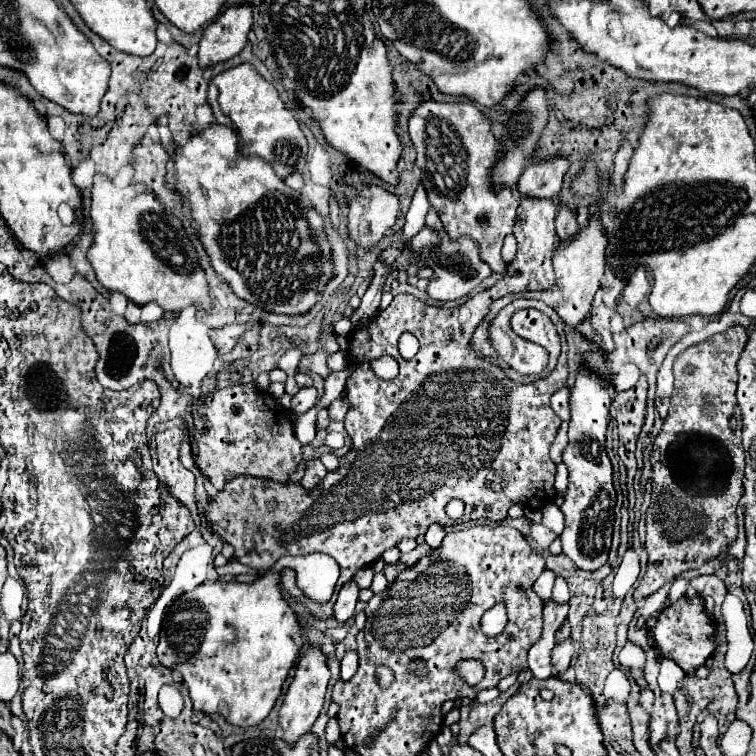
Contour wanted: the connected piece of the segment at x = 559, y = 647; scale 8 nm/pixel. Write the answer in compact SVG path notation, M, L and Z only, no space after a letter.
M571 638L563 640L561 644L555 644L555 648L551 650L551 662L557 672L565 672L569 668L569 662L573 658L573 648L575 648L575 644Z

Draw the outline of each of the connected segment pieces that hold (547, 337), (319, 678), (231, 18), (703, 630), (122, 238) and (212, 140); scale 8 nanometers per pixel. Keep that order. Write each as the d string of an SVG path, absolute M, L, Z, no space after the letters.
M519 310L511 318L511 326L515 334L519 334L521 338L541 344L549 352L551 366L557 364L557 356L561 352L561 340L549 316L545 316L539 310Z
M309 644L307 650L301 650L295 678L293 678L293 682L291 682L287 694L285 694L283 706L279 710L279 724L285 732L283 740L287 744L295 744L295 740L299 740L305 732L309 732L309 728L317 720L321 706L323 706L323 696L325 696L329 678L331 678L331 672L329 672L329 666L327 666L327 656L321 652L321 648Z
M251 4L227 8L215 22L211 22L199 40L199 66L207 68L229 60L247 44L247 34L253 26Z
M693 596L693 598L677 600L675 604L667 606L659 614L657 624L653 628L653 638L655 638L655 644L657 644L659 652L665 658L675 660L687 674L693 674L699 666L703 666L707 662L707 658L715 650L713 632L715 632L713 622L711 622L705 606L703 606L703 600L699 596Z
M97 176L97 182L93 186L91 196L91 220L93 220L93 232L95 242L89 248L89 262L97 274L97 280L109 290L109 292L121 292L131 302L145 306L147 302L157 302L165 314L179 314L181 310L195 306L201 310L211 310L211 294L209 294L209 282L205 278L205 272L199 264L195 246L185 232L181 220L167 212L165 206L155 198L153 190L145 184L133 184L129 188L117 188L111 184L107 176Z
M213 124L213 126L207 126L205 130L201 130L199 134L193 134L185 146L179 146L177 144L177 150L175 154L171 156L171 162L175 166L175 176L177 176L177 192L187 198L191 202L191 216L199 222L199 238L211 258L211 264L213 264L213 270L233 288L233 292L243 298L245 302L261 308L261 310L267 310L267 312L275 312L275 314L289 314L289 316L297 316L297 314L307 314L319 294L325 290L327 282L335 276L335 266L333 266L333 260L331 260L331 244L327 240L327 234L325 234L325 220L321 214L317 214L313 208L309 208L299 192L293 194L293 190L275 174L275 170L271 168L271 164L267 164L265 160L259 160L255 156L251 158L243 158L239 148L237 148L237 134L233 132L233 128L227 128L227 126L219 126L219 124Z

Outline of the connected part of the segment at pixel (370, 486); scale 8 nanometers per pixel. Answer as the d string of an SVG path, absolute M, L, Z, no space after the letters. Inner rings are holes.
M521 198L517 222L513 228L517 254L507 266L507 274L495 286L479 292L459 308L439 308L425 304L411 294L399 294L393 298L387 310L379 310L369 322L357 326L357 330L349 334L351 362L355 362L359 356L365 356L367 360L391 356L399 362L399 374L393 380L381 380L369 368L369 362L365 362L363 366L357 366L357 370L347 378L345 394L353 402L353 410L347 412L343 424L351 436L353 446L339 460L339 470L327 472L321 484L311 492L303 490L295 482L283 486L273 480L237 476L227 482L221 492L209 498L205 508L207 526L223 542L229 542L235 548L235 558L241 564L263 572L273 568L281 556L301 556L311 552L329 554L339 564L341 576L331 600L326 604L307 599L295 584L295 572L287 568L281 570L285 590L315 618L326 619L333 616L333 606L341 586L349 582L357 570L369 566L401 538L423 536L435 522L441 526L455 524L445 512L445 506L453 498L459 498L465 504L465 512L459 522L483 518L497 522L507 518L507 510L517 502L525 508L537 510L555 500L555 464L549 458L549 446L559 430L561 418L551 410L549 400L567 384L567 346L563 346L561 352L561 372L551 372L549 376L531 384L517 384L513 380L507 384L507 376L501 366L481 362L481 354L473 354L471 350L471 336L495 300L509 292L545 290L555 284L555 272L551 266L551 256L559 246L553 224L555 214L557 208L553 200ZM403 332L413 332L417 338L421 338L421 348L413 360L403 360L397 350L397 342Z

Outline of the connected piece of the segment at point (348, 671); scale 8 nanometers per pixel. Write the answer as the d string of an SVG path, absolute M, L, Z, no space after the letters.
M347 652L341 660L341 680L349 680L357 672L357 652Z

